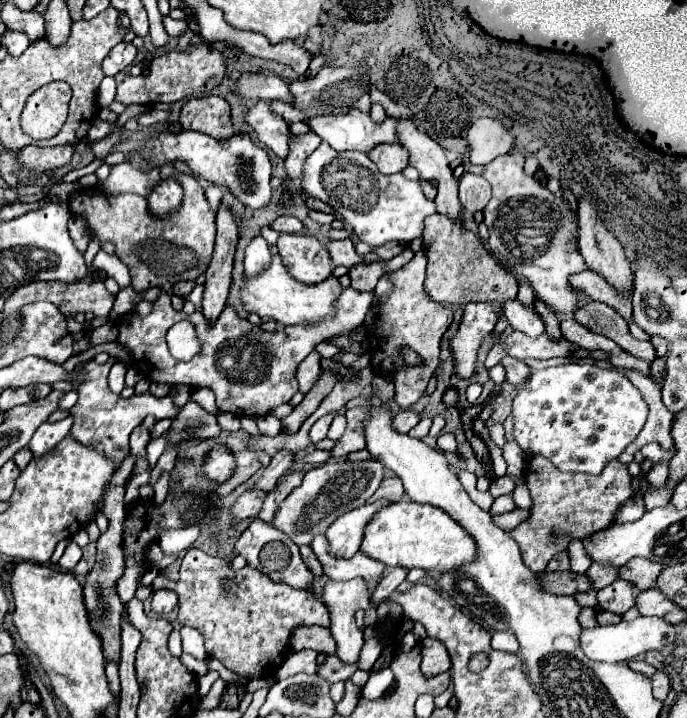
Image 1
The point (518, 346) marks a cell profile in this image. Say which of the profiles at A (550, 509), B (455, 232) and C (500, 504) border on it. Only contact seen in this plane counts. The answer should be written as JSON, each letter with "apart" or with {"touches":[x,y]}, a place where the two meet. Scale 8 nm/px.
{"A":"apart","B":"apart","C":"apart"}

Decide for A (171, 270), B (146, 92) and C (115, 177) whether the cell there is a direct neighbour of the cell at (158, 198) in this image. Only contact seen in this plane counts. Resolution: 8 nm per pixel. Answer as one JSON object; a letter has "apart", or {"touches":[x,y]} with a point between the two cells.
{"A":{"touches":[176,208]},"B":"apart","C":{"touches":[152,188]}}

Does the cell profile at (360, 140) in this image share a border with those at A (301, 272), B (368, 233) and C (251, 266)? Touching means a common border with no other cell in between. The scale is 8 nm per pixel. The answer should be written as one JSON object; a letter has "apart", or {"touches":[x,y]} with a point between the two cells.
{"A":"apart","B":{"touches":[342,150]},"C":"apart"}

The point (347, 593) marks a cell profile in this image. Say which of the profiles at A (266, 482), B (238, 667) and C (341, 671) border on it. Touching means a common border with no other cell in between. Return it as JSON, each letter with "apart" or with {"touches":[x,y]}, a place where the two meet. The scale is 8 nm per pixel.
{"A":"apart","B":{"touches":[328,611]},"C":{"touches":[343,661]}}

